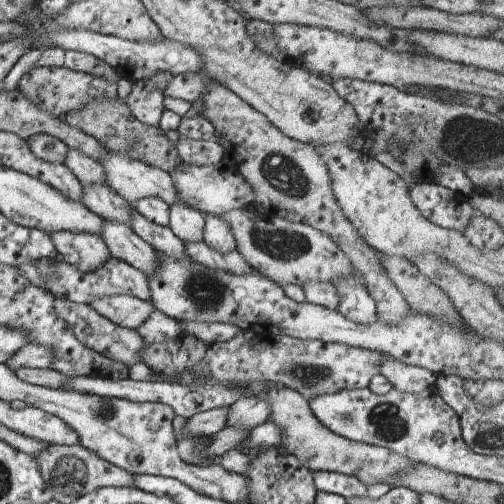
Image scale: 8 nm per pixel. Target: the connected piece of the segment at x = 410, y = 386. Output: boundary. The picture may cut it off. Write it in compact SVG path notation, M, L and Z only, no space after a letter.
M386 358L380 364L380 373L392 384L396 392L420 393L437 381L437 374L430 370L394 358Z

